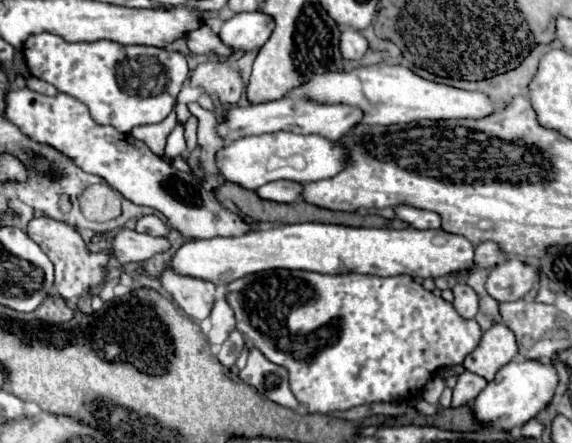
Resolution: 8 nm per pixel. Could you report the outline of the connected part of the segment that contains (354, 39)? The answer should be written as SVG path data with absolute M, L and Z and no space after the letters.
M352 28L342 30L342 34L340 34L342 58L346 58L346 60L360 60L366 54L366 50L368 50L368 42L358 30L352 30Z

